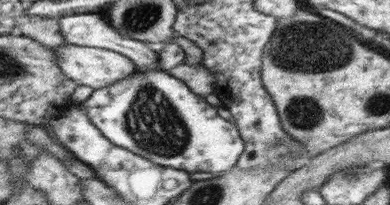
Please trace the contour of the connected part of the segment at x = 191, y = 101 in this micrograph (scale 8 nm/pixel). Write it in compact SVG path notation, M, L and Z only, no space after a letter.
M158 70L136 72L132 77L120 81L112 87L94 91L91 97L82 103L90 121L110 142L128 148L130 152L138 152L138 156L146 156L148 160L154 160L154 164L182 168L186 172L210 172L216 175L235 167L244 150L244 141L238 138L236 128L230 122L222 120L216 110L210 110L204 98L193 94L181 80L169 76L166 70Z

